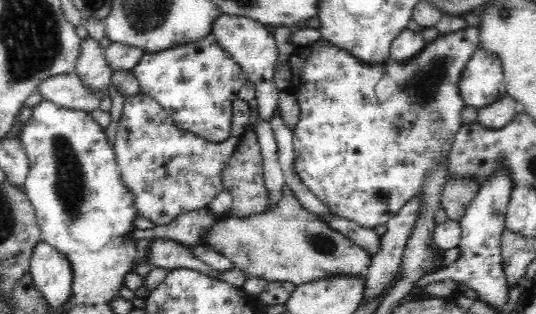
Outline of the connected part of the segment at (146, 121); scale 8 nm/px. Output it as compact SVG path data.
M142 93L125 99L114 151L121 182L134 195L137 216L148 219L153 227L159 227L171 223L182 214L209 210L210 203L224 189L220 176L222 169L237 149L251 112L247 102L235 100L230 137L226 141L212 143L175 126L171 116L155 99Z

